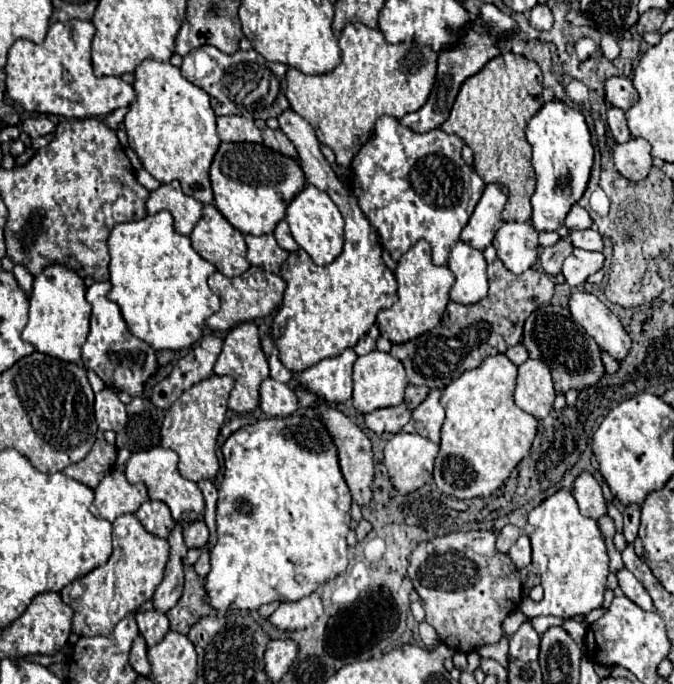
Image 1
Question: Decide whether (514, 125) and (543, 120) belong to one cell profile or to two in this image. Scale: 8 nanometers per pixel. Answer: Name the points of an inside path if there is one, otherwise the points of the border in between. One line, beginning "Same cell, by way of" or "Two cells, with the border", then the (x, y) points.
Two cells, with the border (531, 203), (531, 198), (536, 188), (536, 174), (531, 162), (532, 146), (526, 139), (525, 130), (530, 119), (536, 115), (540, 107), (545, 103)

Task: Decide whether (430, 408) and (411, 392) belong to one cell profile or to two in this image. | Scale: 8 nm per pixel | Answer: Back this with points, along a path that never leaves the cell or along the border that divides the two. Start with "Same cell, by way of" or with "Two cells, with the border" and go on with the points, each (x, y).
Two cells, with the border (411, 412), (426, 399), (431, 390)

